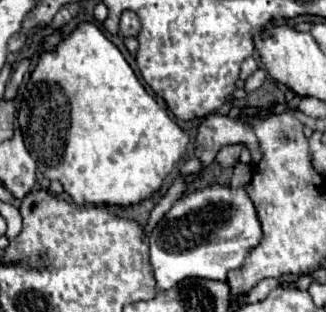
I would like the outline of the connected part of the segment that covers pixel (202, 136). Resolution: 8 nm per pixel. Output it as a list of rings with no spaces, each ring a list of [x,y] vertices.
[[[207,115],[201,119],[195,135],[195,149],[203,169],[215,161],[215,155],[223,145],[231,143],[247,145],[253,155],[253,163],[261,159],[257,137],[249,125],[243,125],[241,121],[229,119],[225,115]]]

